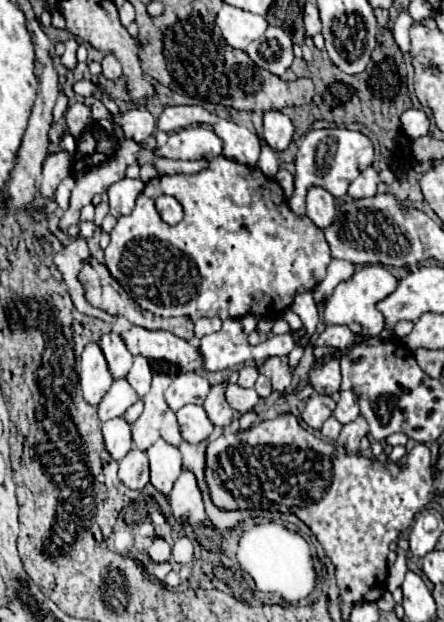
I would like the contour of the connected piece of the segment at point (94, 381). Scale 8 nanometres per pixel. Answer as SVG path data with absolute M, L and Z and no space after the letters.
M97 342L87 344L81 354L79 382L81 382L83 398L91 406L97 406L101 402L101 398L107 394L109 386L113 384L113 376L109 374L107 362L105 362Z

